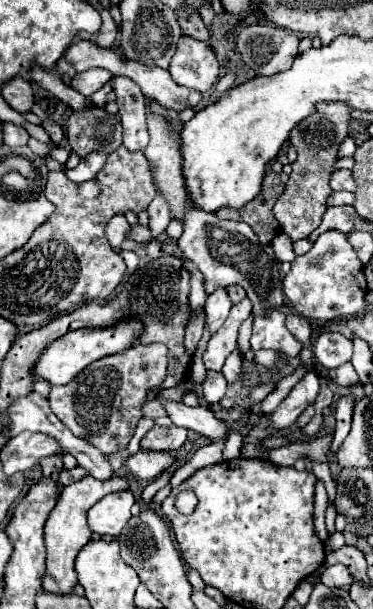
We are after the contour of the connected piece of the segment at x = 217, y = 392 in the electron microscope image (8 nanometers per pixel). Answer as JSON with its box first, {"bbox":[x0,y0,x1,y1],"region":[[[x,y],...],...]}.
{"bbox":[203,370,227,404],"region":[[[207,370],[205,382],[203,382],[203,396],[205,396],[205,400],[209,404],[217,404],[225,396],[225,390],[227,390],[227,382],[225,382],[223,374]]]}

